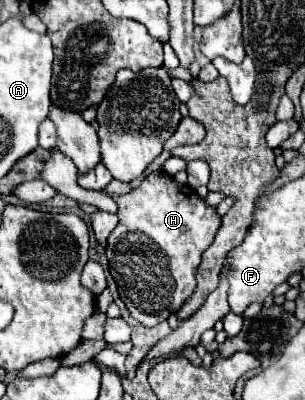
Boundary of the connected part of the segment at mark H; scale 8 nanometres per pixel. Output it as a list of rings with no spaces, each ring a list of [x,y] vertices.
[[[161,171],[147,175],[143,183],[131,193],[111,195],[111,199],[119,207],[119,223],[107,241],[109,271],[119,287],[119,297],[123,299],[131,317],[143,323],[145,327],[159,325],[171,313],[177,313],[181,305],[195,293],[195,277],[197,267],[201,263],[201,255],[213,243],[215,233],[221,225],[221,217],[215,213],[213,207],[205,205],[205,201],[189,185],[179,185],[173,177]]]

